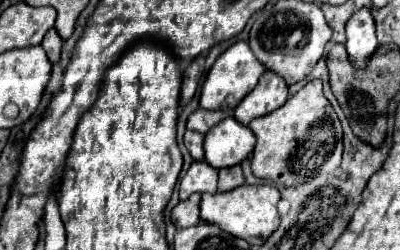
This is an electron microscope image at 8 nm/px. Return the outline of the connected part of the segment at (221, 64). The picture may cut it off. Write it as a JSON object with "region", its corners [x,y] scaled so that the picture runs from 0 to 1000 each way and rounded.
{"region":[[[590,164],[555,220],[545,220],[540,252],[520,284],[510,340],[505,340],[505,372],[500,372],[500,428],[505,436],[555,436],[565,452],[580,452],[590,420],[645,340],[645,316],[660,284],[665,268],[635,228],[620,172]]]}

